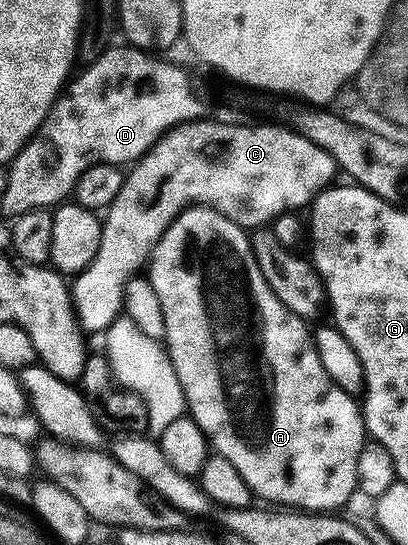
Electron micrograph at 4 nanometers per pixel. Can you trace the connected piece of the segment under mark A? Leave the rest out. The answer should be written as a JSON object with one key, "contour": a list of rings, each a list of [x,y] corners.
{"contour":[[[192,206],[185,209],[167,227],[163,237],[151,251],[150,268],[149,279],[153,290],[157,290],[157,298],[161,302],[167,355],[173,362],[173,370],[177,370],[177,382],[181,382],[181,390],[187,399],[186,411],[207,436],[210,447],[218,455],[229,458],[229,462],[233,462],[237,474],[241,474],[241,478],[245,478],[252,493],[258,499],[259,496],[263,499],[260,501],[270,502],[275,506],[286,506],[291,510],[306,510],[320,514],[339,510],[339,507],[351,495],[356,495],[359,486],[357,458],[361,458],[361,450],[365,443],[363,409],[356,397],[341,390],[341,386],[337,386],[337,382],[333,382],[333,378],[329,378],[329,374],[325,374],[325,366],[321,366],[321,358],[315,349],[312,329],[310,327],[307,329],[308,321],[302,316],[293,314],[293,310],[289,310],[289,306],[285,306],[285,302],[281,302],[281,298],[277,298],[277,294],[273,294],[269,282],[265,282],[265,274],[261,274],[261,270],[257,266],[257,258],[251,249],[248,233],[212,208]]]}

